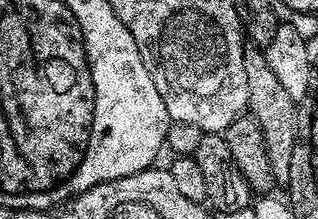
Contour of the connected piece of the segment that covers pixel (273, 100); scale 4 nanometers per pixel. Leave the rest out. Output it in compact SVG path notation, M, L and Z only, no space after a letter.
M253 45L244 46L244 74L248 76L248 111L260 125L268 149L268 161L272 161L272 173L279 184L290 182L292 151L298 136L299 104L284 90L284 85L268 66L266 52Z

